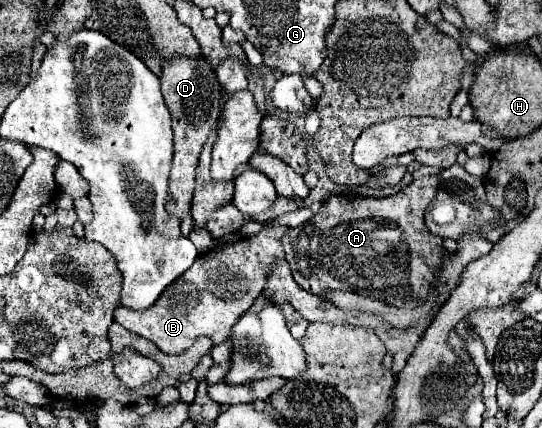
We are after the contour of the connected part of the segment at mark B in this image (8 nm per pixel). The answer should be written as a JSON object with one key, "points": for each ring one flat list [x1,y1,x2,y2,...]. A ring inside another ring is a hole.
{"points":[[270,225,252,237,240,239,232,247,212,249,198,255,192,267,170,283,170,287,166,287,154,307,146,311,118,307,114,311,114,321,118,321,124,329,152,341,158,349,170,355,184,353,200,335,210,337,214,345,222,345,230,337,234,323,262,293,272,267,284,261,282,237,286,231,288,227]]}

